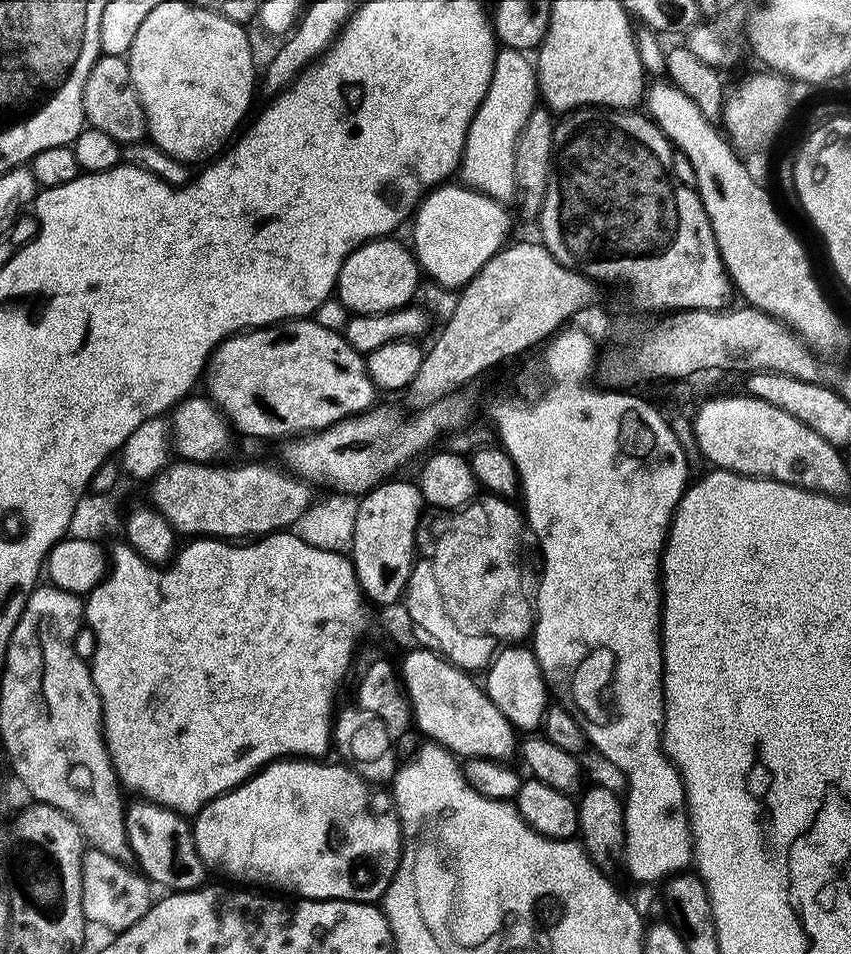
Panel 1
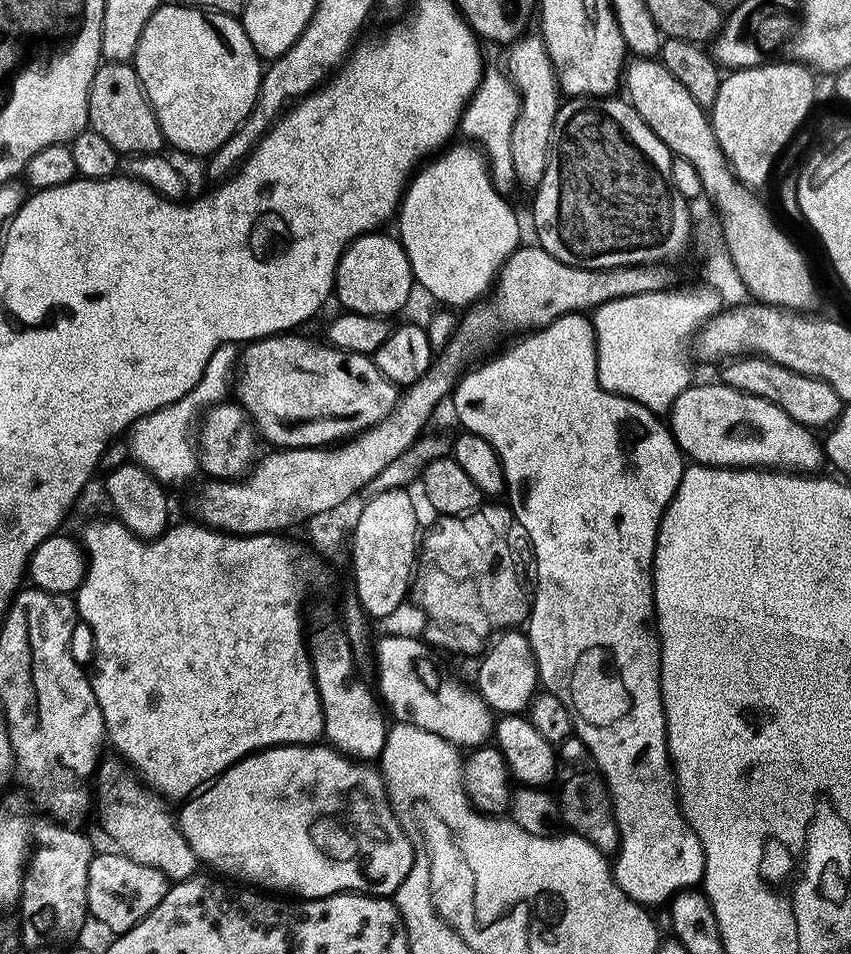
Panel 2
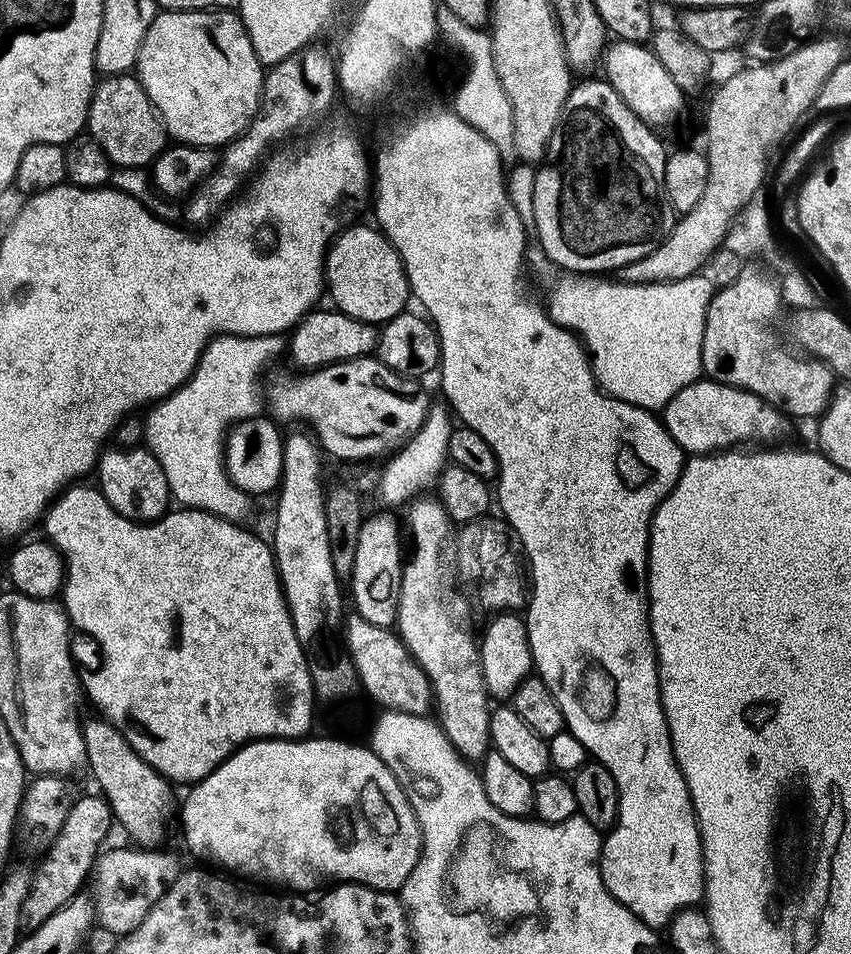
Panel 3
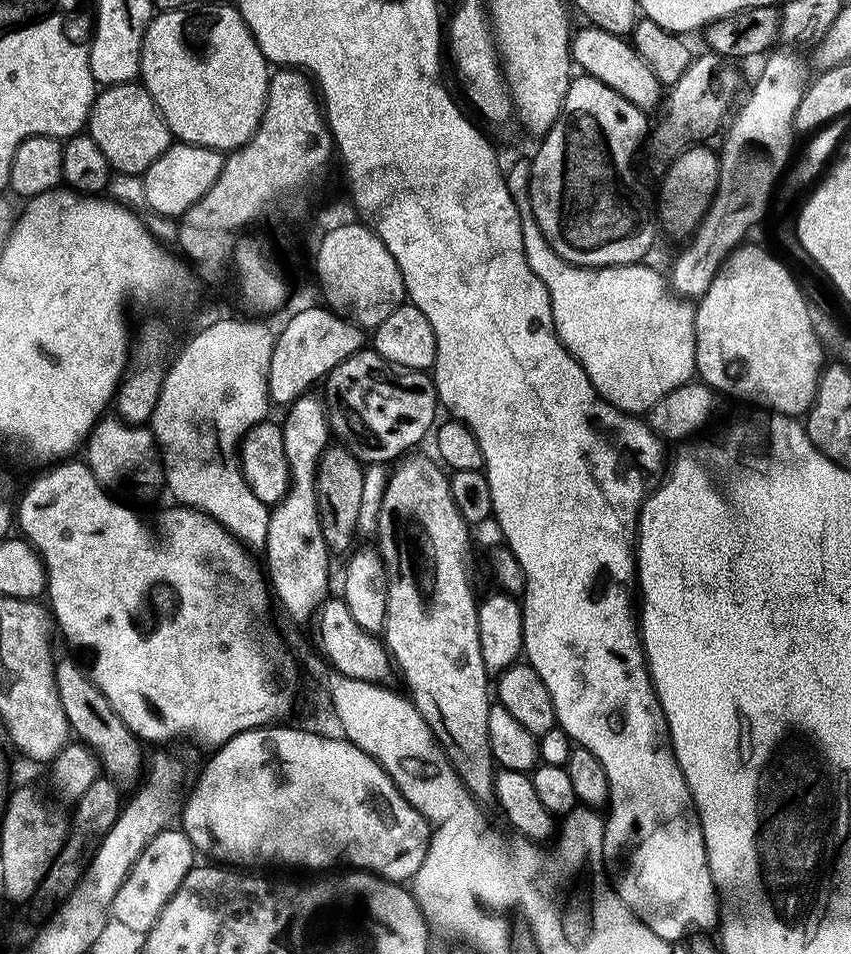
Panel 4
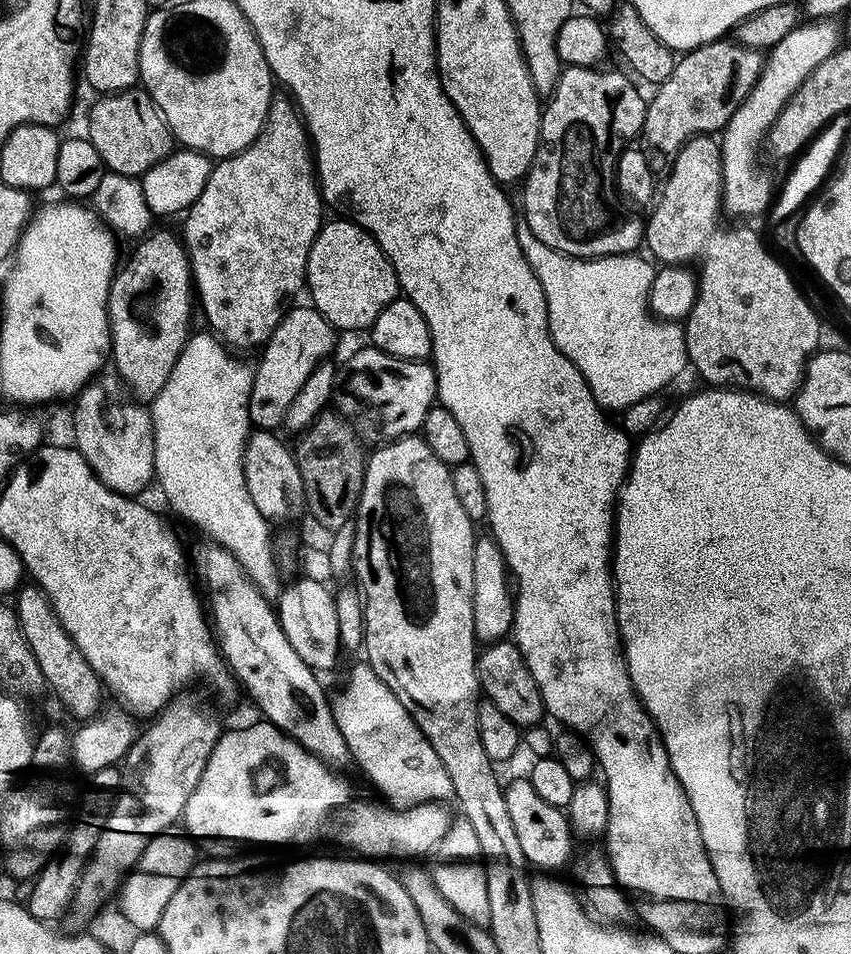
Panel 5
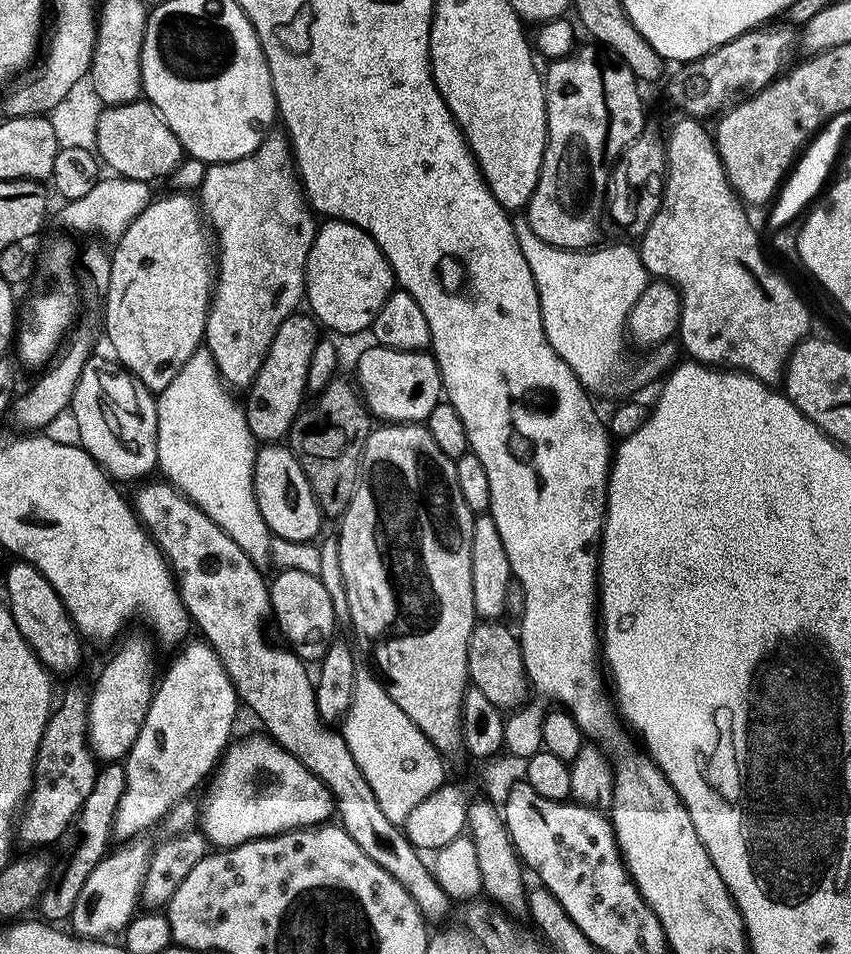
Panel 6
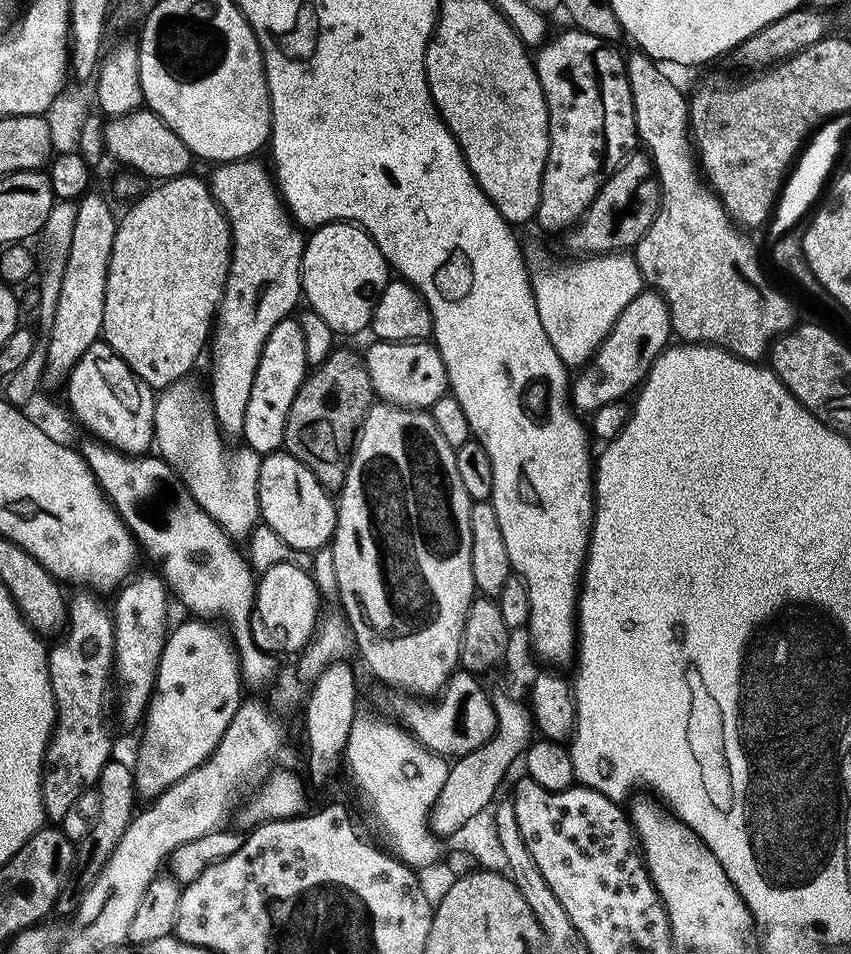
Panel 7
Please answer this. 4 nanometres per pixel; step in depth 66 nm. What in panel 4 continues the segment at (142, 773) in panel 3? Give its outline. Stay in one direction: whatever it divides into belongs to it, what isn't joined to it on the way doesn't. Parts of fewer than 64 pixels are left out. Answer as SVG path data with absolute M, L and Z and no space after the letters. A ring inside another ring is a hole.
M60 658L56 660L56 685L62 710L66 710L71 735L79 743L91 748L100 762L103 775L111 780L113 785L135 785L141 779L142 769L146 764L146 752L145 756L143 752L145 749L126 726L126 722L122 722L118 714L114 714L110 702L106 702L102 690L98 690L91 675L85 669L83 672L74 661Z

